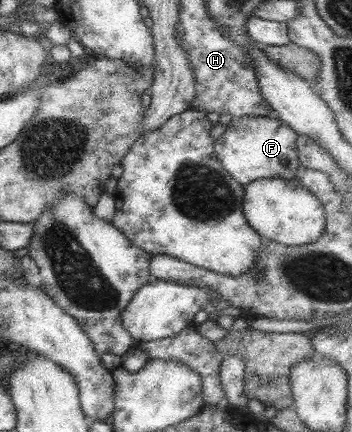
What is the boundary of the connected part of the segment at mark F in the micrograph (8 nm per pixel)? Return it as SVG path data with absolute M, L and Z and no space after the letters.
M246 116L231 120L224 133L213 140L213 153L226 174L238 184L248 184L259 178L293 179L299 165L295 151L297 134L274 116Z

